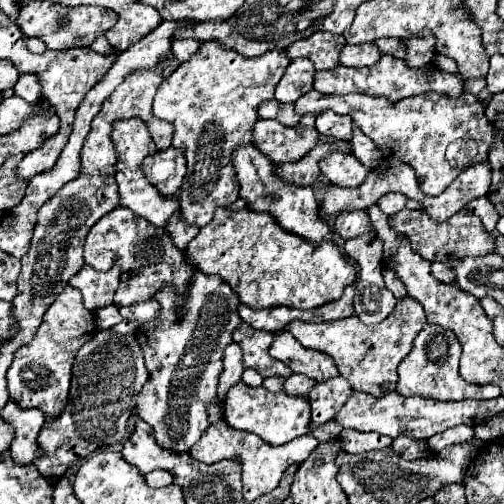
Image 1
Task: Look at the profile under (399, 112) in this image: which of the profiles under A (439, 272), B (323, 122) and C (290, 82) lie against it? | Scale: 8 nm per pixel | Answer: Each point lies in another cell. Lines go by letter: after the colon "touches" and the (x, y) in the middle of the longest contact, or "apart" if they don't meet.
A: apart
B: touches (337, 114)
C: touches (302, 94)

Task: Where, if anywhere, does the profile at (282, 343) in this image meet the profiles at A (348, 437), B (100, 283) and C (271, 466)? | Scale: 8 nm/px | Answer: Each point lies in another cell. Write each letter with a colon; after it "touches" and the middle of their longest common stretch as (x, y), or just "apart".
A: apart
B: apart
C: apart

